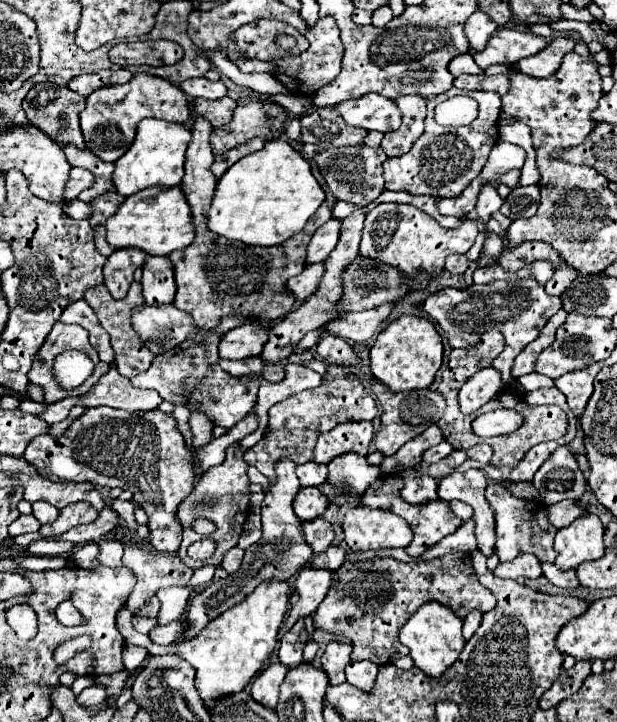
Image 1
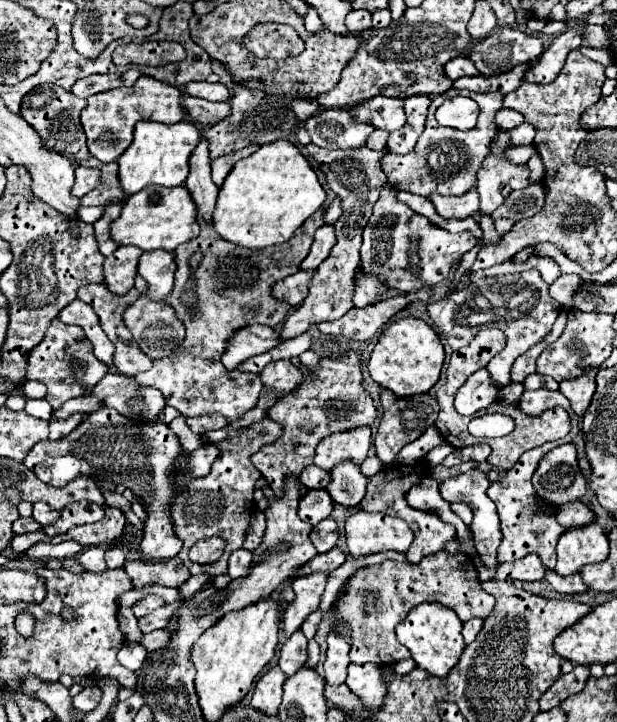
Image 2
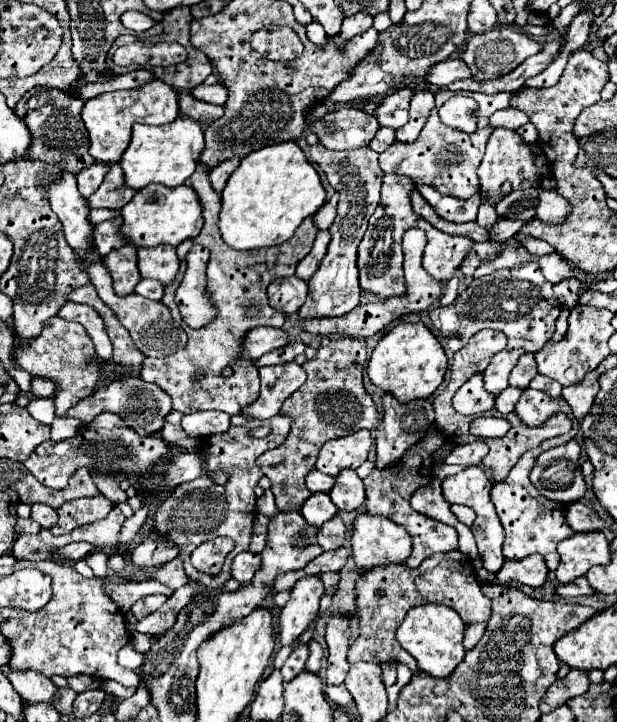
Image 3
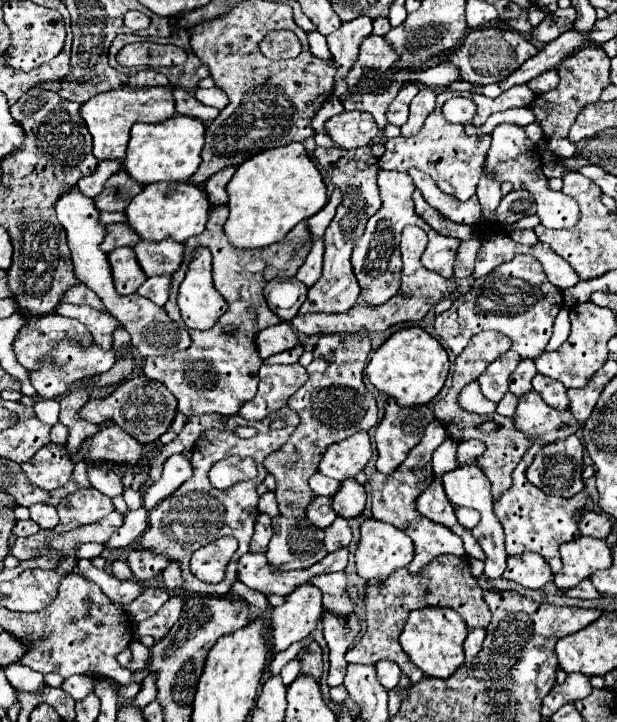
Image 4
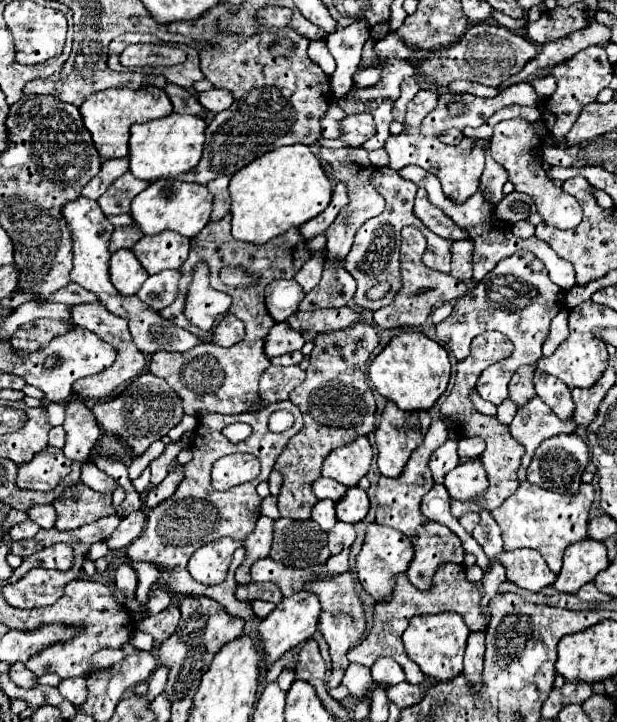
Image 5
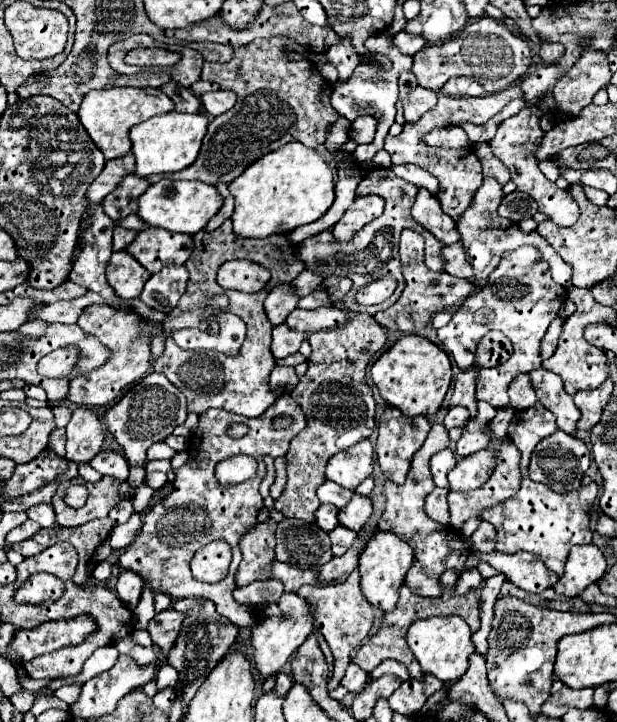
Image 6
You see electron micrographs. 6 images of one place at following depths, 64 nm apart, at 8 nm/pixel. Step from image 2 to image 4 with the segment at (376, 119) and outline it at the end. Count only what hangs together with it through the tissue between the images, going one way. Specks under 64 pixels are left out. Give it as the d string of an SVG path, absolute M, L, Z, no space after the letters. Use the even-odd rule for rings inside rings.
M408 82L402 86L400 94L394 98L394 102L390 104L390 110L388 110L388 122L390 124L396 124L396 126L402 126L408 118L408 104L412 102L412 98L418 94L418 86Z

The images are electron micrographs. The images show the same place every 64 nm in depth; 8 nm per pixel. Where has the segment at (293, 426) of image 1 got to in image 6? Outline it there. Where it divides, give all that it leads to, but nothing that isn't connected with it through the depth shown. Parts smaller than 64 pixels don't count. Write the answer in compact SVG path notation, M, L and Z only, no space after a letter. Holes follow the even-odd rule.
M356 314L346 322L346 326L318 330L308 336L312 348L308 372L290 392L302 406L308 426L290 442L290 450L286 454L288 482L282 496L274 502L274 508L286 518L314 522L314 514L320 506L316 488L326 480L324 468L328 460L374 432L374 398L372 388L366 382L366 368L384 352L386 340L388 336L384 328L370 314Z

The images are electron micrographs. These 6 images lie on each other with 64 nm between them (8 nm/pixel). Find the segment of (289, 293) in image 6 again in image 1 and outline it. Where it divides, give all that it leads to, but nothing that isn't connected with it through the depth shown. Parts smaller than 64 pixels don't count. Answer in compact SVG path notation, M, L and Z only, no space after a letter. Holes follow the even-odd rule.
M312 264L312 266L306 266L302 274L290 278L286 282L286 288L294 294L294 298L298 302L306 300L308 294L312 294L316 290L316 284L320 282L320 276L322 276L322 264Z

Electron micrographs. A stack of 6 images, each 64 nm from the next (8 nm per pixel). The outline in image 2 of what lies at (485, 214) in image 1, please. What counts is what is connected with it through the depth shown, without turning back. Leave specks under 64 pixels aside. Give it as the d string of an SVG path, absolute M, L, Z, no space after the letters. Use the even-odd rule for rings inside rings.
M504 130L490 142L490 154L484 158L482 168L478 170L478 194L480 194L480 212L494 212L502 204L500 184L508 183L512 190L521 190L530 185L530 170L526 164L512 164L504 152L512 146L510 136Z

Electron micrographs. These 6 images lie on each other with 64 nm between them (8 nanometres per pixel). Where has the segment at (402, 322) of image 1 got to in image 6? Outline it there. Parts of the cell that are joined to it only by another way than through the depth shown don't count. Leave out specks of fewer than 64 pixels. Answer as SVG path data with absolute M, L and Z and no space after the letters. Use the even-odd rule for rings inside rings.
M414 334L400 338L390 350L386 350L386 354L374 362L370 372L380 396L404 416L436 416L452 380L448 354L430 340Z

